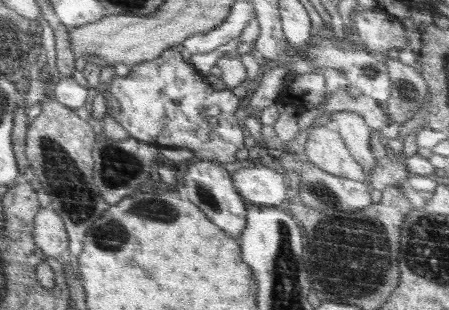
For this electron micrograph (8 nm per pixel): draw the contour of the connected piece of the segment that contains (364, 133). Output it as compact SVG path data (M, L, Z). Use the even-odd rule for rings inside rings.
M346 111L332 114L326 122L336 128L347 143L347 148L352 152L352 156L366 171L376 165L378 160L375 159L369 147L372 129L364 118L359 114Z

